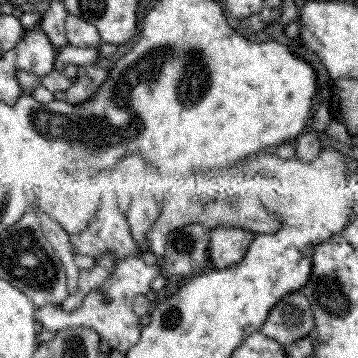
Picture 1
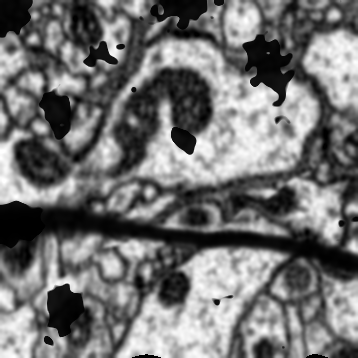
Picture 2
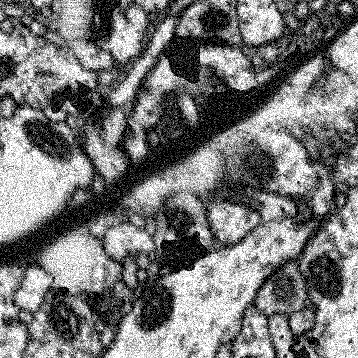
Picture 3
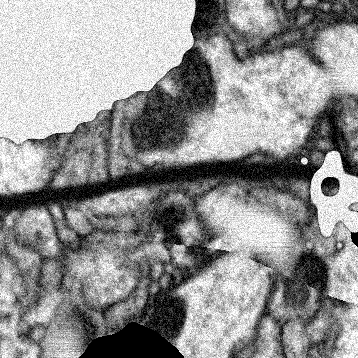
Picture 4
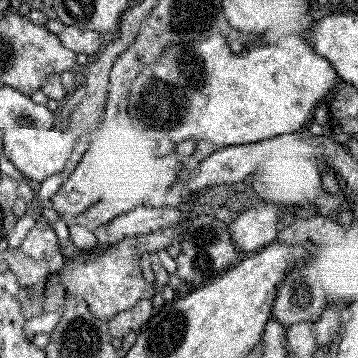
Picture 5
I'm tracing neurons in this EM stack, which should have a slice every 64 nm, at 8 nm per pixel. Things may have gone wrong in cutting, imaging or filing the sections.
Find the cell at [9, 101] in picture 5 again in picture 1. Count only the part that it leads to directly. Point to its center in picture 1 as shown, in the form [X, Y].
[192, 94]

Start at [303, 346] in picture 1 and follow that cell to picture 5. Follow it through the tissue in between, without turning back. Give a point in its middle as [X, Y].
[327, 328]

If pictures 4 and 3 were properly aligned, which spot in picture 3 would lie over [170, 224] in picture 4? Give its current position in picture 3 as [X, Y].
[182, 225]

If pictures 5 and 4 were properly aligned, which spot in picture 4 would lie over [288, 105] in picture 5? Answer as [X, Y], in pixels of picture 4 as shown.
[293, 118]

